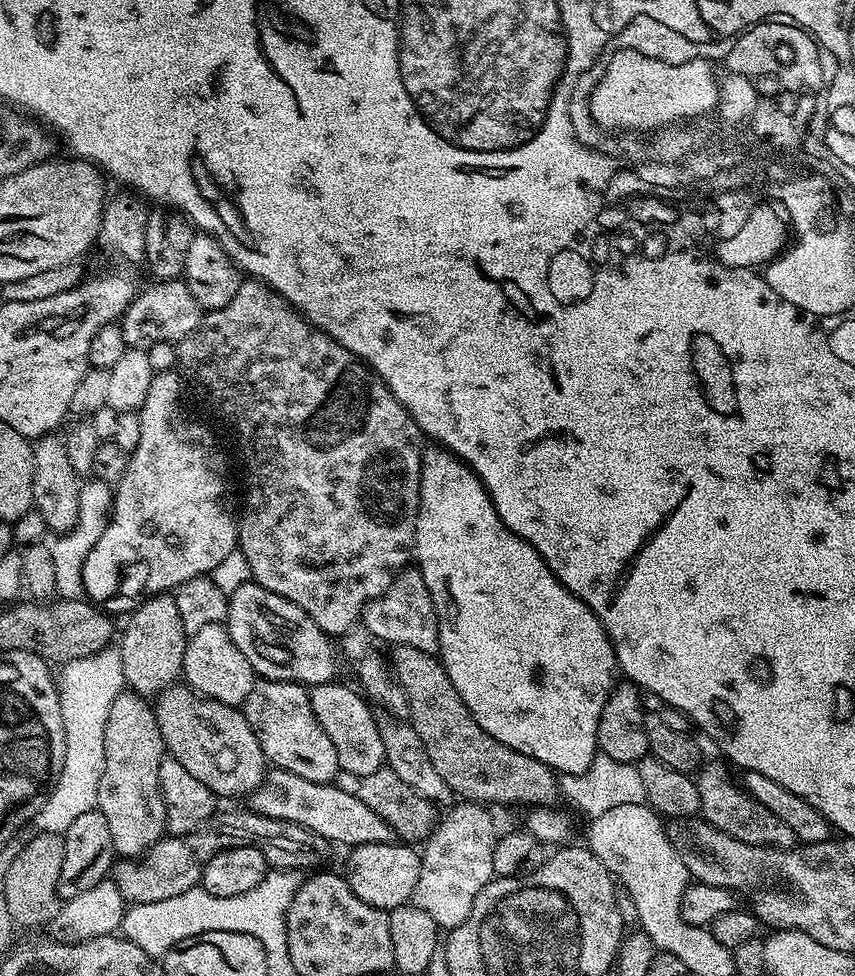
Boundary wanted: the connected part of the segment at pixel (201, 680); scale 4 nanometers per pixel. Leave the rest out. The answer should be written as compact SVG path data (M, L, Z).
M224 624L202 626L202 630L187 637L182 676L188 687L200 692L206 698L237 706L243 705L252 685L258 679L250 662L246 662L246 654L242 654L238 646L234 646Z

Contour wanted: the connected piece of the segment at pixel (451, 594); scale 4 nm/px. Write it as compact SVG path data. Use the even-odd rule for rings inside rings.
M428 447L423 449L420 458L420 505L416 519L414 564L419 568L430 590L430 598L434 602L434 610L440 623L441 654L438 659L443 664L450 682L454 682L458 698L466 702L466 710L474 718L474 722L478 722L478 726L482 726L482 730L490 734L490 738L498 738L502 746L510 746L510 750L518 750L518 754L530 754L530 758L538 758L538 762L542 762L557 774L579 775L591 766L592 760L598 755L596 747L598 718L602 714L602 706L606 706L608 693L618 683L618 665L610 638L602 622L598 622L598 618L590 610L590 606L583 604L573 592L562 586L562 582L546 566L538 550L534 550L530 542L518 538L518 534L510 531L502 522L502 518L498 518L498 510L494 510L490 494L476 477L472 467L459 460L447 448Z

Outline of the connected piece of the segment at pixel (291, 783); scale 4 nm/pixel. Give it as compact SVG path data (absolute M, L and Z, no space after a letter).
M272 768L261 784L252 791L250 807L252 811L263 816L286 822L298 822L298 826L314 830L314 834L326 838L329 842L336 843L337 840L340 844L348 844L347 846L393 843L394 833L391 826L370 810L355 791L347 792L338 785L336 782L310 782L307 778L298 778L298 774L290 774L281 768Z

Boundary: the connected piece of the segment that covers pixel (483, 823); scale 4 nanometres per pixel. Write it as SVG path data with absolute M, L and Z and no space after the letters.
M473 801L457 803L444 818L437 823L430 837L421 849L420 877L414 886L411 903L417 904L430 918L434 918L437 927L451 930L458 927L470 914L472 903L477 894L495 877L493 870L493 848L498 839L498 831L485 805Z

